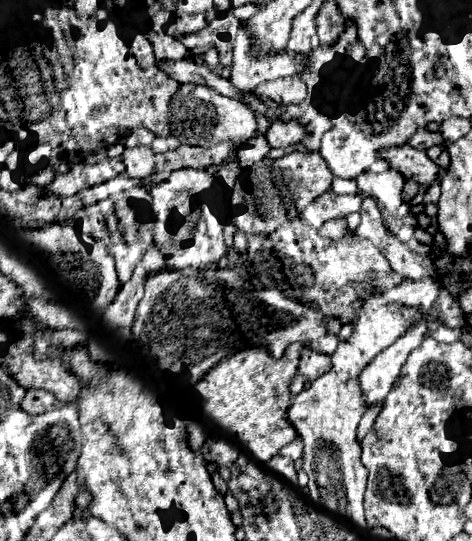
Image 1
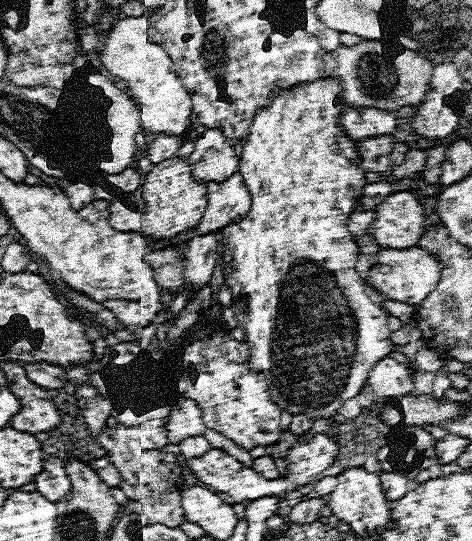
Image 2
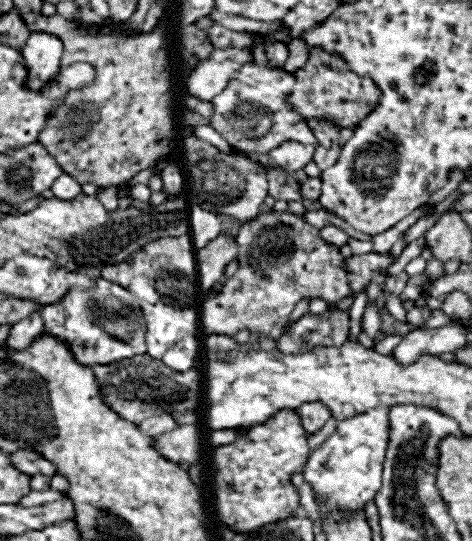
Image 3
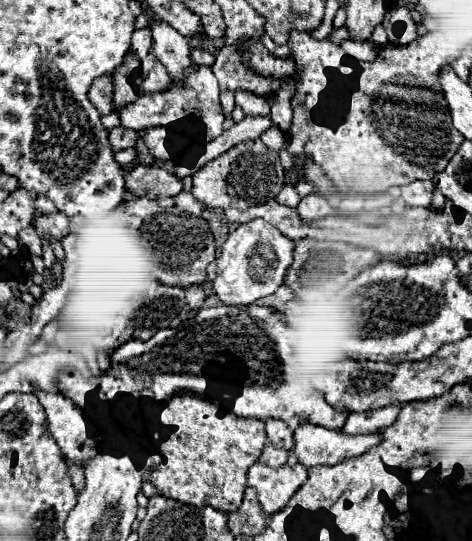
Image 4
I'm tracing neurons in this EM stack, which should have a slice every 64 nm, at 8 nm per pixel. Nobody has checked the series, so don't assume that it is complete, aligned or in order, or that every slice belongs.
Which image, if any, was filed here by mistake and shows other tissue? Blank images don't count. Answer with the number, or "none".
2

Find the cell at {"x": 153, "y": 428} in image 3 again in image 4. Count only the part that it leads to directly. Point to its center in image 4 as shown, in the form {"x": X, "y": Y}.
{"x": 362, "y": 422}

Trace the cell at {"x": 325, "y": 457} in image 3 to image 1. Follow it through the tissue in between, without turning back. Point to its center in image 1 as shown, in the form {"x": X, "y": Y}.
{"x": 383, "y": 371}

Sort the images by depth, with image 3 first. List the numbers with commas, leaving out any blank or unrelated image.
3, 4, 1

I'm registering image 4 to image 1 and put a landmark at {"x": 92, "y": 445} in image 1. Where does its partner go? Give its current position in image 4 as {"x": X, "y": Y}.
{"x": 368, "y": 523}

